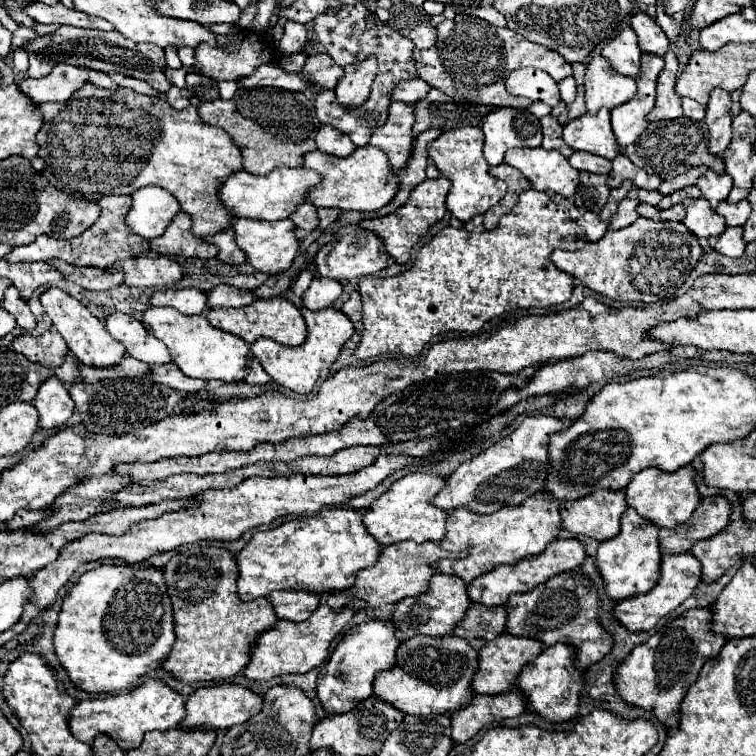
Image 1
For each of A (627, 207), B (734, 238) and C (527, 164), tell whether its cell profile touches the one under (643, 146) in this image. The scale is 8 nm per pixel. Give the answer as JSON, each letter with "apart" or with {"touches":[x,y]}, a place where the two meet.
{"A":"apart","B":"apart","C":"apart"}

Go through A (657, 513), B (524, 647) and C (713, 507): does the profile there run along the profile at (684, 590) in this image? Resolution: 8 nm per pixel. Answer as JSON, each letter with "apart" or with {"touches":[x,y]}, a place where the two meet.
{"A":"apart","B":"apart","C":{"touches":[676,552]}}

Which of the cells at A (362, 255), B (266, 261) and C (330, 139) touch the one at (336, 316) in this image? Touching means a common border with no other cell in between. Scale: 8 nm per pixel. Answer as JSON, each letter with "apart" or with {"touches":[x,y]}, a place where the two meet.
{"A":"apart","B":"apart","C":"apart"}

